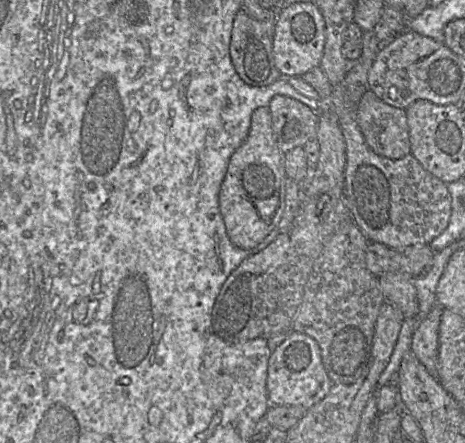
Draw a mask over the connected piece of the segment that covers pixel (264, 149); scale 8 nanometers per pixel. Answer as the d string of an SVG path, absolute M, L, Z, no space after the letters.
M268 106L252 113L249 134L231 155L221 182L218 199L226 233L241 249L252 249L279 224L285 208L285 160L277 146Z

